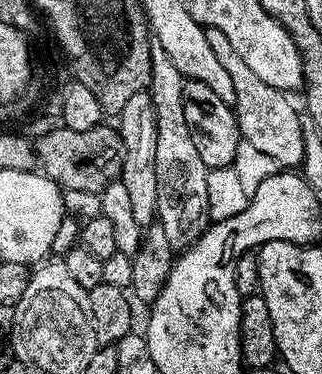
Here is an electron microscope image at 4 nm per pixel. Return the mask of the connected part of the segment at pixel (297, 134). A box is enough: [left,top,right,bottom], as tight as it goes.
[206,28,306,170]

